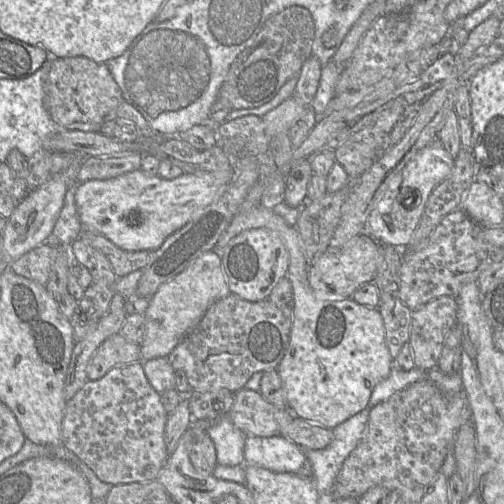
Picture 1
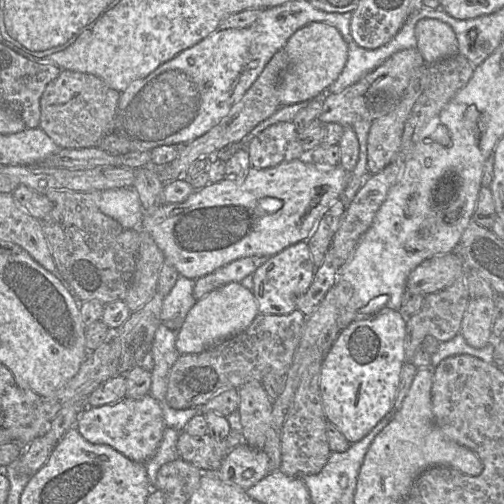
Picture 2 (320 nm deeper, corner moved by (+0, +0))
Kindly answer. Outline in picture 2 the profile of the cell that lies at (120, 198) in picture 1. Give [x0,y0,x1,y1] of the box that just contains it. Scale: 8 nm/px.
[140,152,350,280]

